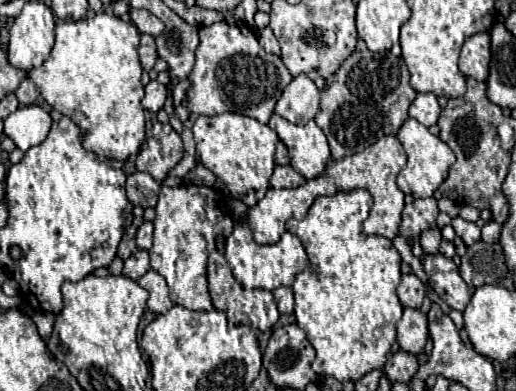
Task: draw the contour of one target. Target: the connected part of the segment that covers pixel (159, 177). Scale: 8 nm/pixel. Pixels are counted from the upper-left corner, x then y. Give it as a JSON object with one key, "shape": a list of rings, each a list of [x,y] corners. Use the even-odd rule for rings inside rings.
{"shape":[[[154,123],[150,139],[144,141],[138,153],[136,169],[150,173],[158,183],[162,183],[182,157],[184,147],[180,135],[170,127],[170,123]]]}

